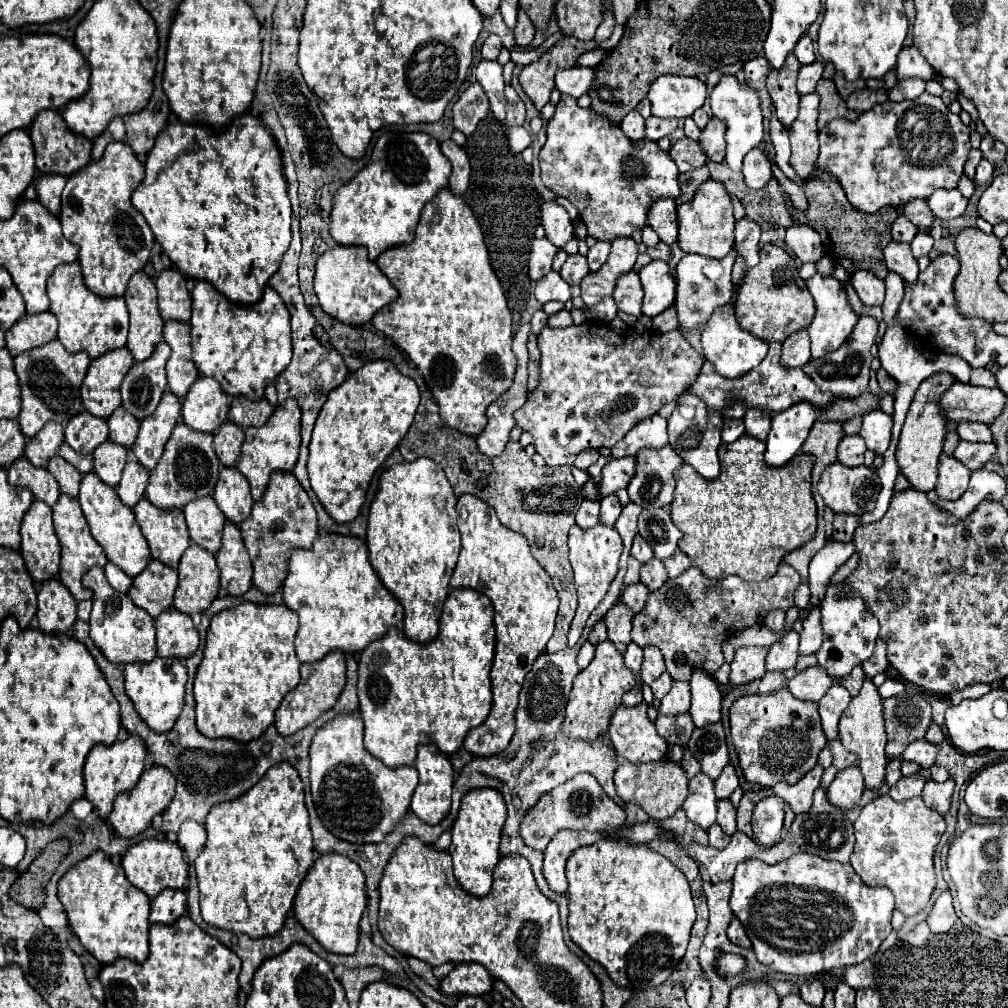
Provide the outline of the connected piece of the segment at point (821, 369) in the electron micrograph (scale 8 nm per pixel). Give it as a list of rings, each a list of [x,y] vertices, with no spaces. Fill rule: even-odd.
[[[862,315],[858,319],[858,325],[856,329],[852,331],[850,339],[836,351],[828,353],[828,357],[820,357],[820,359],[812,359],[810,361],[810,367],[814,367],[814,373],[820,373],[820,375],[814,375],[814,381],[820,389],[824,391],[832,391],[834,395],[850,395],[852,399],[862,395],[864,391],[868,391],[868,379],[870,379],[870,363],[872,363],[872,345],[874,345],[874,339],[876,339],[876,333],[878,333],[878,321],[874,317],[866,317]]]

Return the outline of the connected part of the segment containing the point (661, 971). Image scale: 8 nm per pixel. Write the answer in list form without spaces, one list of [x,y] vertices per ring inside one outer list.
[[[600,839],[592,845],[576,849],[566,863],[568,877],[568,933],[572,941],[592,959],[598,961],[610,975],[610,979],[620,987],[650,989],[662,985],[676,963],[682,961],[690,931],[696,919],[694,901],[690,895],[690,885],[666,857],[652,851],[648,845],[628,845],[626,841]]]

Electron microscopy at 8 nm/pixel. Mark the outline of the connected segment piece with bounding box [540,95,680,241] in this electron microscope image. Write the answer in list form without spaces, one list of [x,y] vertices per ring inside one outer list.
[[[562,95],[554,117],[548,121],[546,127],[546,145],[540,151],[540,167],[542,167],[542,181],[554,195],[562,195],[572,201],[578,209],[582,223],[588,227],[588,235],[600,241],[612,241],[616,237],[630,237],[634,229],[646,227],[646,213],[652,201],[658,197],[672,197],[680,195],[678,187],[678,169],[672,161],[670,153],[662,151],[654,141],[630,141],[618,125],[612,125],[602,115],[594,113],[592,109],[582,109],[576,105],[574,97]]]

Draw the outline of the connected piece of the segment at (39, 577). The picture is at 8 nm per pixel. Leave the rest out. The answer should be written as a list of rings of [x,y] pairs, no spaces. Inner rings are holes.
[[[34,501],[24,515],[20,533],[20,555],[32,579],[40,583],[48,581],[48,577],[56,577],[60,571],[60,543],[52,527],[52,509],[42,501]]]

